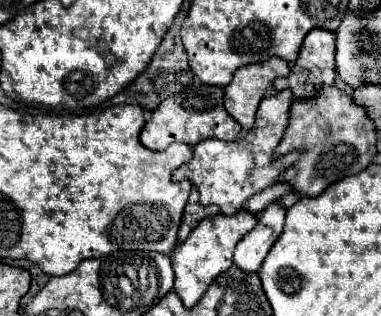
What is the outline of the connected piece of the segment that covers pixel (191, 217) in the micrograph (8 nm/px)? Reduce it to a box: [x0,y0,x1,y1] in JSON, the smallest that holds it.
[179,187,219,243]

